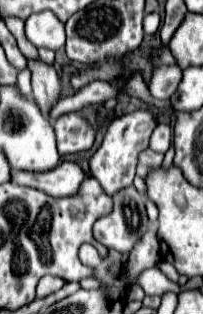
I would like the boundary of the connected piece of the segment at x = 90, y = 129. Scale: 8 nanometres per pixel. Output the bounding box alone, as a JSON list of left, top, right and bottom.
[55,112,97,154]

